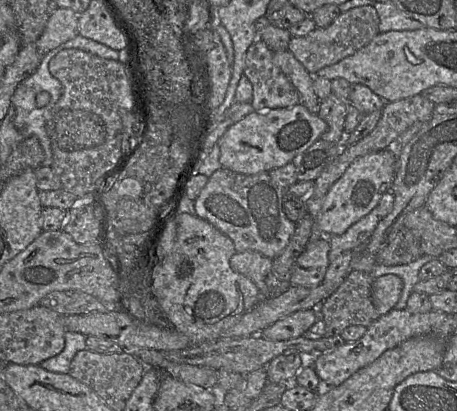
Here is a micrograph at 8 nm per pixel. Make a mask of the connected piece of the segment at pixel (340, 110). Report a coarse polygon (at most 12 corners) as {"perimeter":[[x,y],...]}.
{"perimeter":[[332,93],[320,101],[317,115],[327,124],[320,139],[343,140],[348,101]]}

